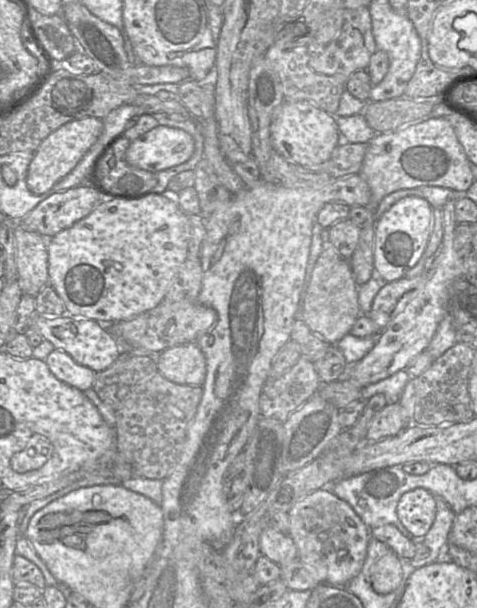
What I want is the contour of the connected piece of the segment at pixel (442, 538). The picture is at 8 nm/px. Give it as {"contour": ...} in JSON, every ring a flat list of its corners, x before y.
{"contour":[[436,497,436,509,435,520,422,541,432,558,438,556,442,546,448,546,448,536,456,517,456,513,440,497]]}

